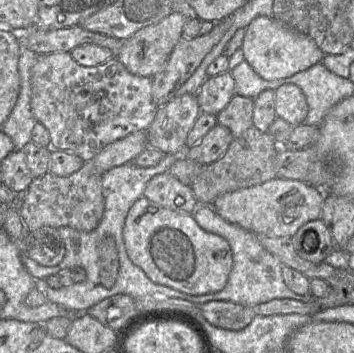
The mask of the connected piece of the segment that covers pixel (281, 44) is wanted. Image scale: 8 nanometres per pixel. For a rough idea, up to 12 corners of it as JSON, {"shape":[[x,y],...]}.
{"shape":[[269,16],[245,28],[241,50],[265,80],[321,63],[309,36]]}

